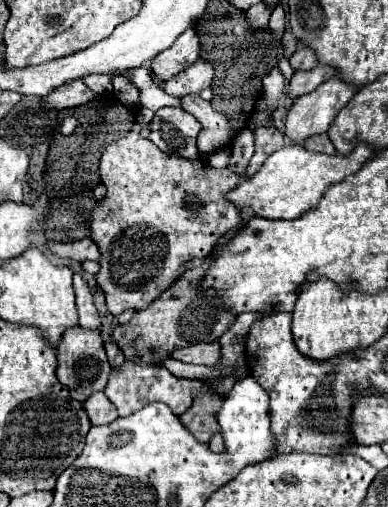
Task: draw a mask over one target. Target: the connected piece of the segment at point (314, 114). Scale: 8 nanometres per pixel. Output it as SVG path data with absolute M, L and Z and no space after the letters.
M331 77L329 81L325 81L323 85L319 85L319 89L315 89L313 93L295 99L295 103L293 103L293 107L289 109L287 119L285 119L285 135L287 135L287 139L289 139L291 143L303 145L309 137L327 133L329 125L333 123L333 119L337 117L337 113L351 101L351 97L355 95L355 91L357 91L357 87L347 85L347 83L341 81L339 77Z

